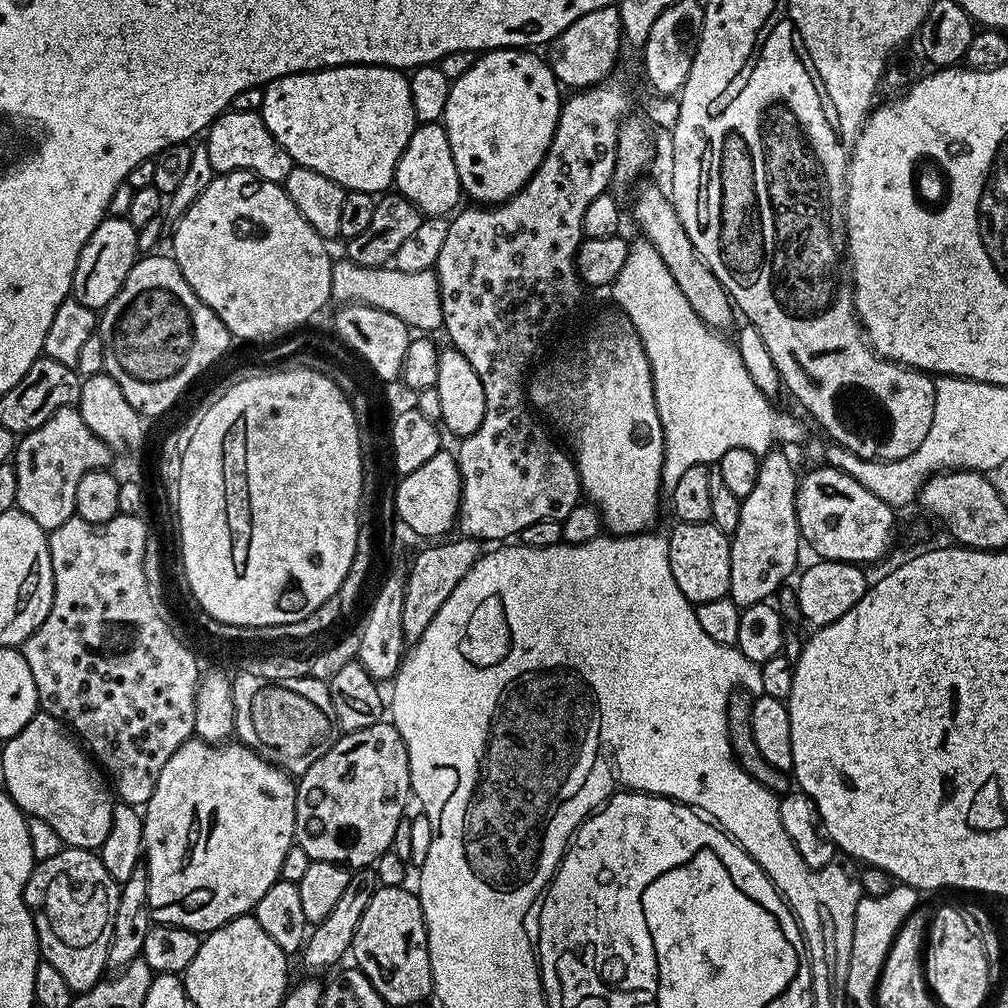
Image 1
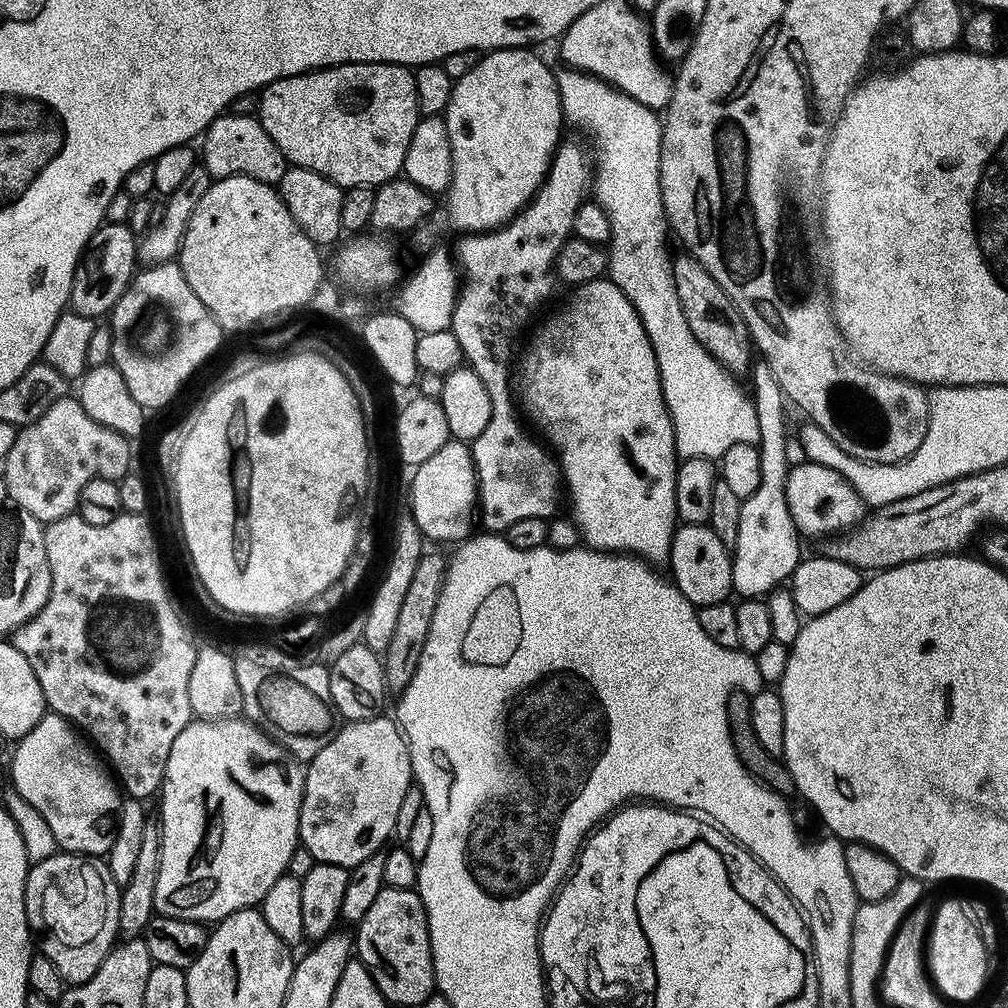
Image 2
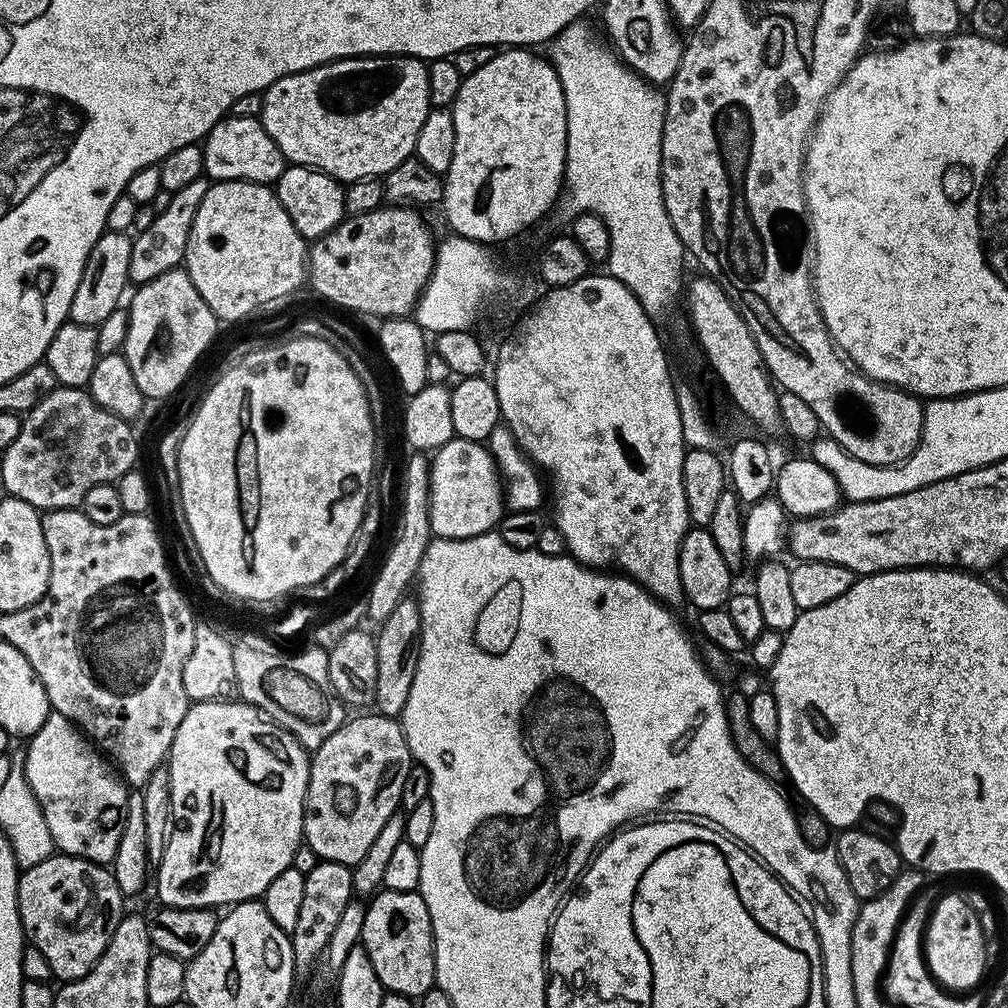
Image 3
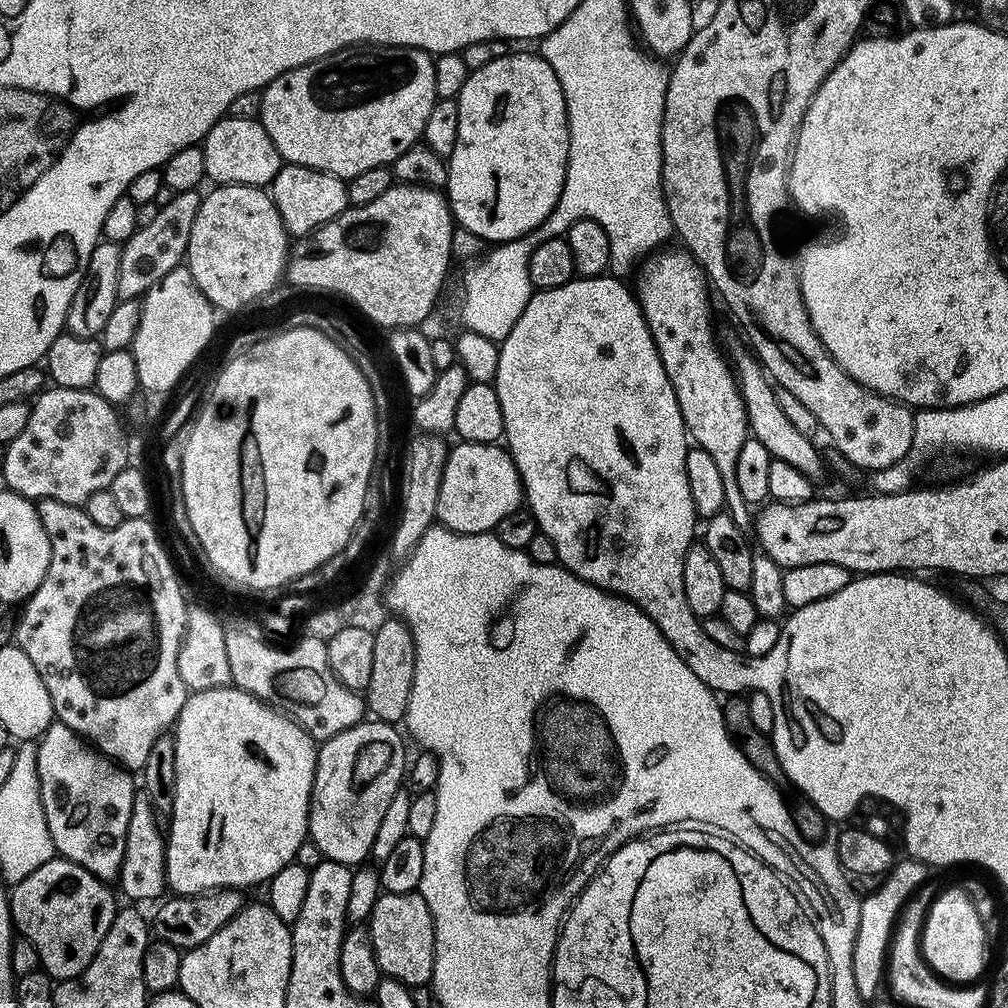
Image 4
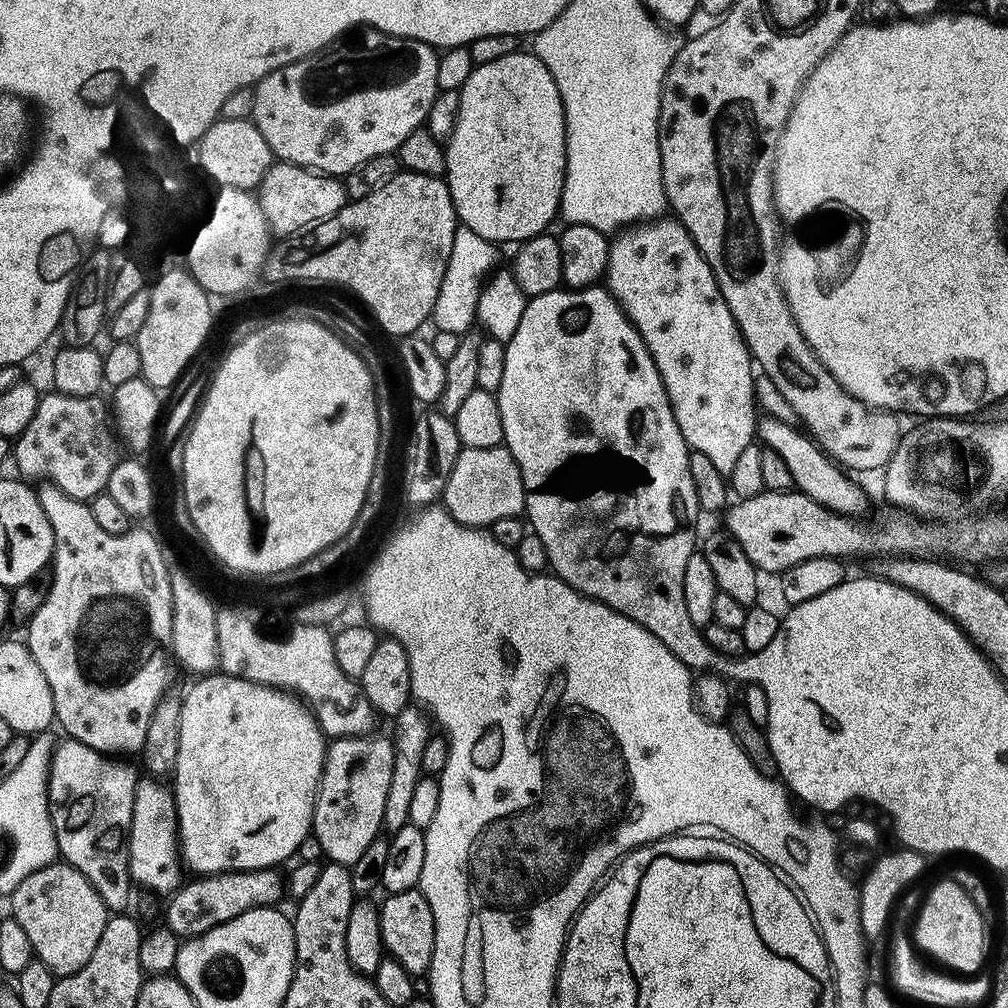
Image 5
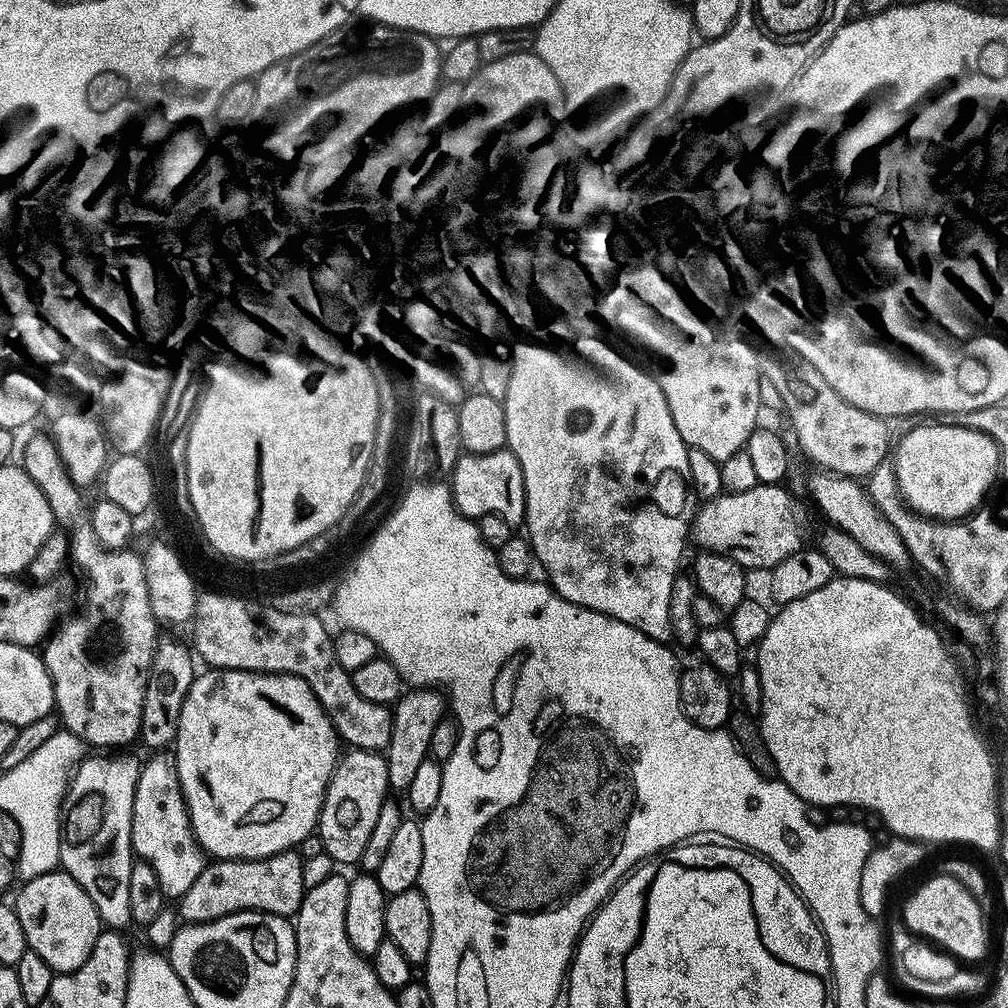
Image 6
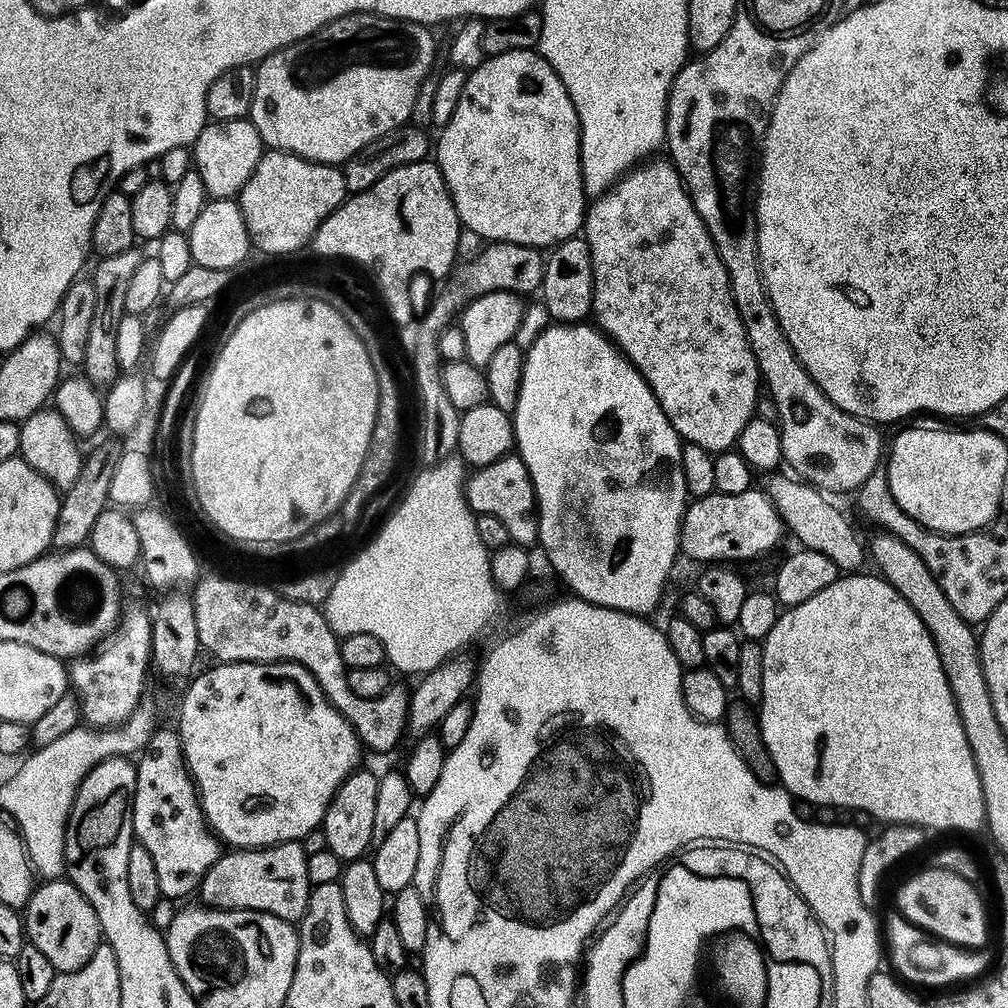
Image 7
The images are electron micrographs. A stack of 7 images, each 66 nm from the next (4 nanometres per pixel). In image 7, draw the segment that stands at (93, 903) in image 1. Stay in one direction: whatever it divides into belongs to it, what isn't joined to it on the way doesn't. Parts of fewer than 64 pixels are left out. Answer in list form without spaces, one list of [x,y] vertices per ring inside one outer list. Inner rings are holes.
[[[44,880],[41,885],[41,888],[40,885],[33,887],[32,897],[22,909],[27,943],[38,946],[38,950],[50,958],[50,966],[54,966],[57,973],[78,970],[90,962],[90,954],[102,943],[98,914],[94,914],[94,906],[86,902],[71,880]]]

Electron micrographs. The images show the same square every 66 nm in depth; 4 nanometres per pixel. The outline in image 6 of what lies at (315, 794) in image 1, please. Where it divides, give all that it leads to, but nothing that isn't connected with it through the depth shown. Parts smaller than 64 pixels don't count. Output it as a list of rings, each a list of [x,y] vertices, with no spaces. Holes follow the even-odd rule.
[[[348,750],[337,759],[318,821],[324,851],[337,865],[355,865],[360,861],[362,850],[366,850],[366,842],[370,842],[370,834],[378,823],[378,810],[382,810],[389,792],[387,762],[381,753]]]

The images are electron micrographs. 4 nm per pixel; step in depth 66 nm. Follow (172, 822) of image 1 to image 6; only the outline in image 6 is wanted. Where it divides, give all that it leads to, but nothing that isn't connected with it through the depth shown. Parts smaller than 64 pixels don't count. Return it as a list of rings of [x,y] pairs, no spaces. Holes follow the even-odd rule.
[[[212,668],[204,671],[193,680],[186,694],[174,745],[176,773],[180,779],[180,788],[184,791],[184,801],[188,804],[192,833],[205,853],[217,860],[261,860],[279,852],[295,849],[302,842],[302,838],[306,838],[306,834],[317,831],[320,807],[338,759],[336,729],[332,727],[331,720],[324,713],[324,707],[320,705],[318,698],[302,678],[285,676],[278,672],[247,672],[233,668]]]

